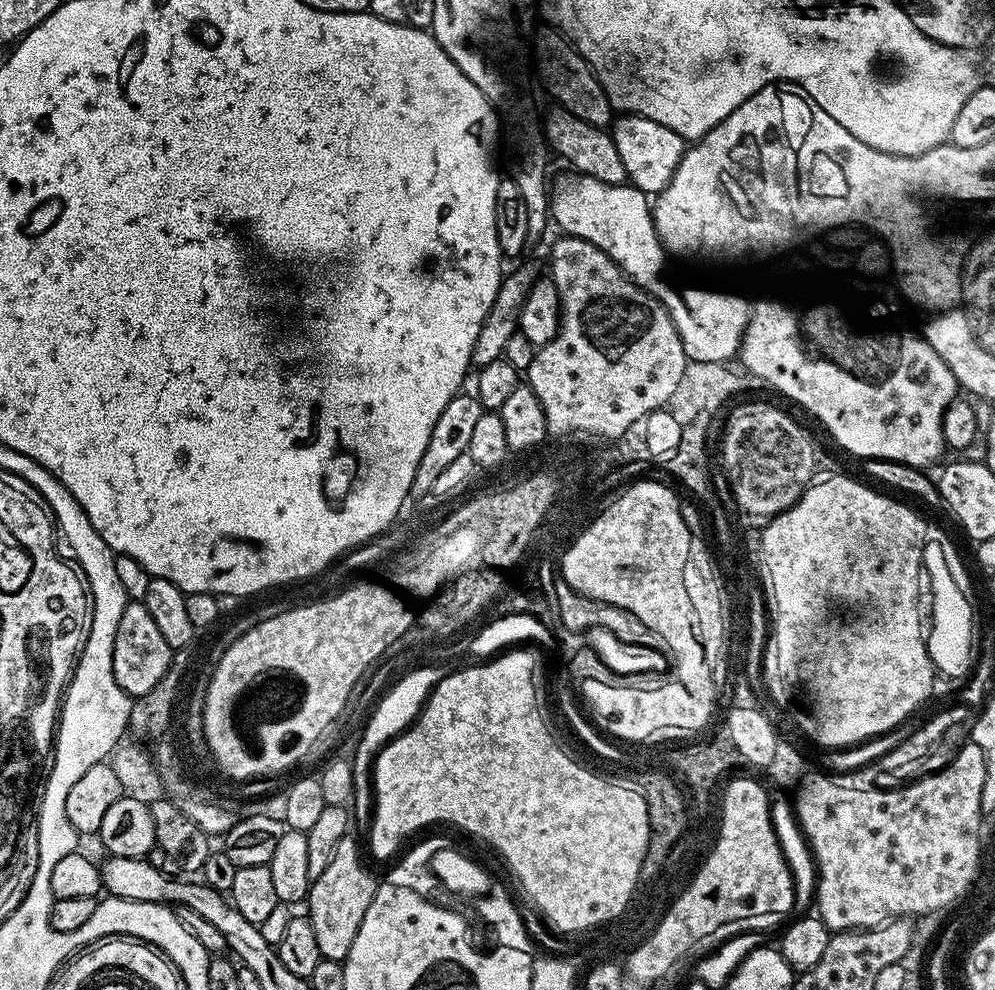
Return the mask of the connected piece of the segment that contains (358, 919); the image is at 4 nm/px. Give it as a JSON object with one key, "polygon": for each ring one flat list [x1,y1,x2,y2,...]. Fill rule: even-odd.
{"polygon":[[349,834,342,838,342,842,338,842,334,858,330,858,330,866,318,874,308,890,306,915,314,926,318,950,325,960,343,962,348,957,350,946,354,946,354,938,358,934,358,926,362,926,362,918,366,918,366,910,370,910,370,902,378,887,378,880,364,869,364,864,360,861,354,836]]}

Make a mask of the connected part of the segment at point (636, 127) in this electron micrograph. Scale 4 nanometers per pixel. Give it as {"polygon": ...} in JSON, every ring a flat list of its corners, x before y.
{"polygon":[[630,112,613,119,610,133,626,168,627,181,633,188,658,194,670,182,670,178,674,178,674,170,678,162,682,162,686,151,686,141,674,134,670,126,662,126,650,118]]}

